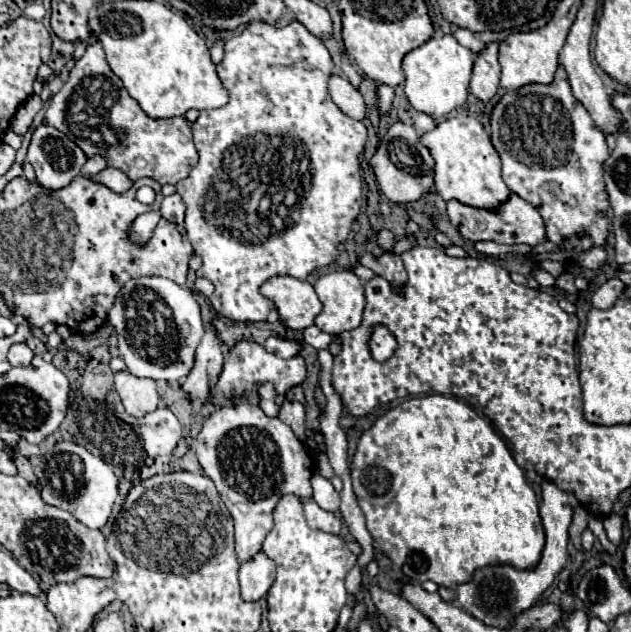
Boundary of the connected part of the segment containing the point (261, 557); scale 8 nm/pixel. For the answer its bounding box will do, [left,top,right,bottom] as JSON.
[240,551,276,601]

